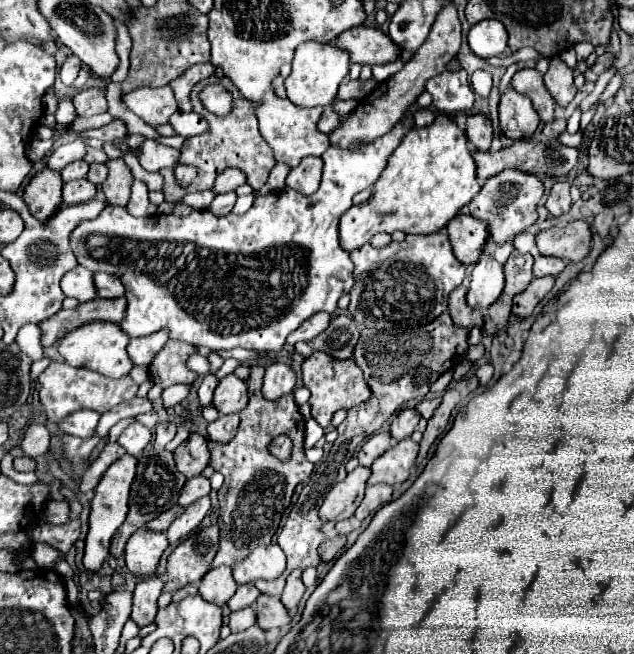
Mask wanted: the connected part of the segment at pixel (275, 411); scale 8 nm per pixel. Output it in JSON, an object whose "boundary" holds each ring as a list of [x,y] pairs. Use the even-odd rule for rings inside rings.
{"boundary":[[[254,364],[246,380],[250,402],[240,412],[240,426],[234,440],[230,440],[228,444],[208,442],[212,454],[210,466],[224,476],[224,484],[218,490],[220,550],[212,566],[234,566],[244,560],[256,546],[270,544],[282,512],[290,506],[294,488],[304,482],[314,468],[314,464],[308,462],[304,454],[304,418],[298,412],[294,396],[282,396],[272,402],[264,400],[260,392],[262,374],[264,366]],[[280,434],[286,434],[292,440],[292,454],[288,460],[278,460],[268,450],[270,442]]]}

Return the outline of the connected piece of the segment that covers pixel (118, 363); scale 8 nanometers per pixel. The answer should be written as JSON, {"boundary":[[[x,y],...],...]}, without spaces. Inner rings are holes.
{"boundary":[[[96,322],[96,324],[80,326],[78,330],[66,334],[58,344],[58,352],[74,368],[90,368],[102,376],[110,376],[112,380],[120,380],[122,376],[128,376],[128,372],[134,366],[130,356],[126,354],[126,344],[128,344],[128,336],[118,328],[118,324]]]}

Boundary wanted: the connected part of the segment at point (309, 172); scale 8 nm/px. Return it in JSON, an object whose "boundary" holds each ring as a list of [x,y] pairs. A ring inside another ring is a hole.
{"boundary":[[[308,156],[302,160],[302,164],[294,166],[286,178],[286,186],[292,190],[298,190],[302,194],[314,194],[320,186],[320,176],[322,176],[322,160]]]}

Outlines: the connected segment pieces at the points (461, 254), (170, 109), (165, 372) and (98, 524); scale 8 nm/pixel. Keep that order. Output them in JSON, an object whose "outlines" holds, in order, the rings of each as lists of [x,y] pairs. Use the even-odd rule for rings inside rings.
{"outlines":[[[[458,214],[454,216],[454,220],[450,220],[446,230],[450,236],[450,244],[454,248],[454,256],[462,264],[474,264],[482,254],[488,238],[486,222],[470,214]]],[[[168,86],[136,88],[124,94],[124,104],[150,126],[164,124],[178,110],[174,94]]],[[[168,340],[148,368],[150,380],[162,390],[172,384],[192,384],[198,378],[198,374],[186,366],[192,354],[196,354],[196,346]]],[[[124,454],[120,460],[116,460],[102,476],[100,484],[96,486],[94,498],[92,498],[92,510],[90,510],[90,530],[86,536],[86,550],[84,550],[84,566],[88,570],[98,570],[102,562],[110,554],[110,540],[114,532],[122,526],[126,520],[128,512],[128,494],[130,494],[130,484],[136,474],[136,458],[130,454]]]]}

